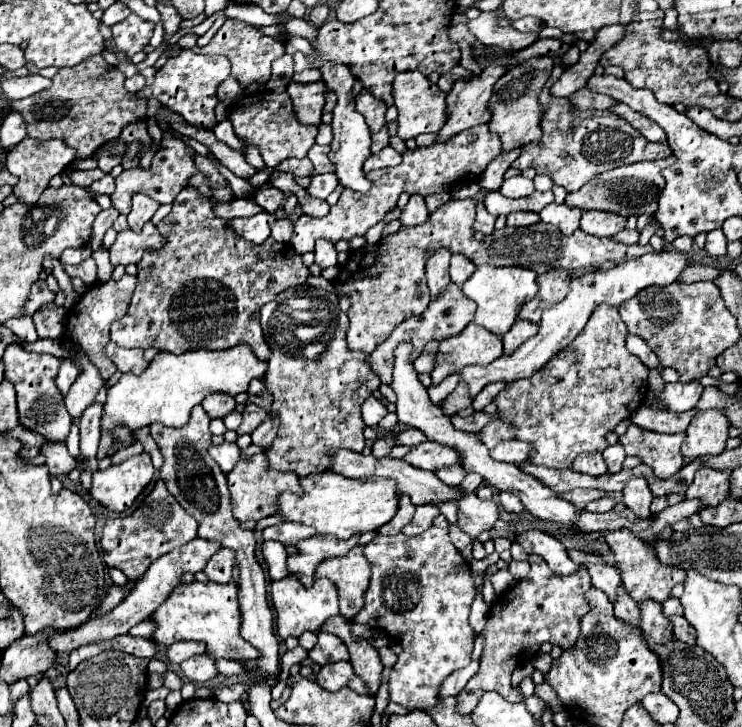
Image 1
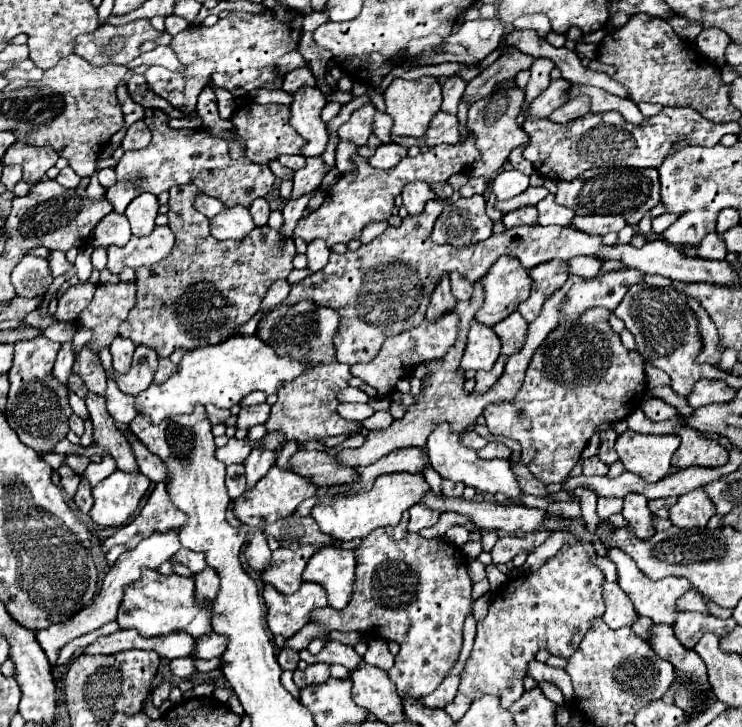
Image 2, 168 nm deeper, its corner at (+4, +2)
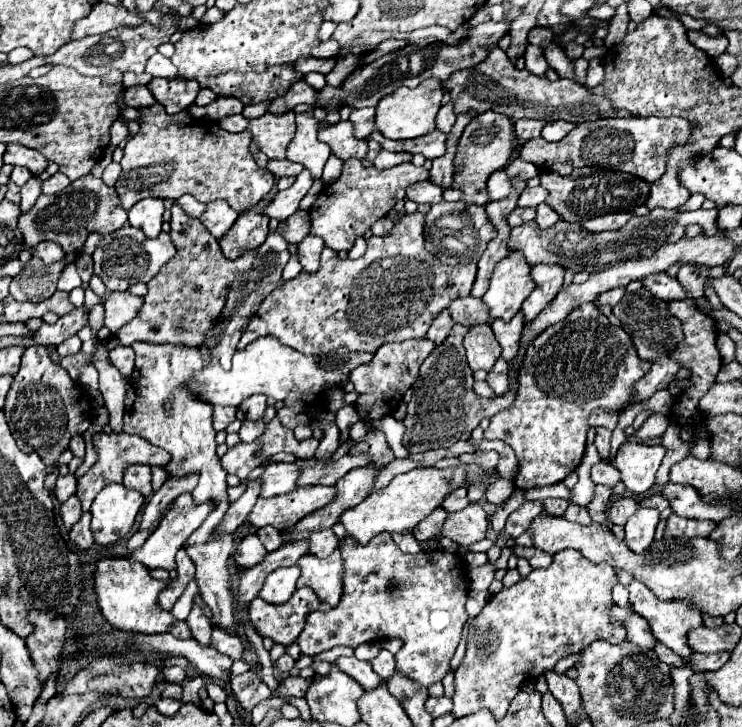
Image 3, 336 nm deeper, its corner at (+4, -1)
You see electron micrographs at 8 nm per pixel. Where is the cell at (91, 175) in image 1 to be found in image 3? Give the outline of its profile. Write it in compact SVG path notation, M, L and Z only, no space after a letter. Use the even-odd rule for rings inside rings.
M56 172L54 176L50 176L48 180L42 182L42 194L56 194L60 190L64 190L70 184L68 176L64 176L62 172Z

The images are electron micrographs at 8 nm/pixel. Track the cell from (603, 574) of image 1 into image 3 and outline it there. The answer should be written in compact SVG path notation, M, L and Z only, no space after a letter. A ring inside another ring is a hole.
M614 606L612 608L612 618L614 620L622 620L624 626L626 626L626 640L644 648L644 650L652 650L656 646L656 638L652 636L648 624L636 614L636 612L628 612L626 608L620 608L620 606Z

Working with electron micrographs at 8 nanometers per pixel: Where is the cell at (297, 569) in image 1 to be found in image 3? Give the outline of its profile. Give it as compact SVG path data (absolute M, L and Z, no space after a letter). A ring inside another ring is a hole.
M288 566L288 568L278 568L276 572L272 572L262 590L260 590L260 598L266 600L268 604L284 604L296 590L296 580L300 576L300 568L298 566Z

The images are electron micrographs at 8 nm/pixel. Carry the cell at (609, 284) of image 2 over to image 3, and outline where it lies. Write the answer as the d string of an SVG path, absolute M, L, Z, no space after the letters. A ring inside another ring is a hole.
M612 288L612 290L604 292L604 294L600 294L600 296L598 296L598 300L596 300L596 304L598 304L598 306L604 306L604 304L616 306L616 302L620 302L620 300L622 300L624 292L626 292L624 288Z

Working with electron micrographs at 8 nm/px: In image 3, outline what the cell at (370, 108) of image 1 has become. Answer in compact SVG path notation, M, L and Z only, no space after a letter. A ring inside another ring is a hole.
M338 122L330 128L324 128L318 132L318 140L328 144L332 148L332 154L338 156L340 160L348 160L348 158L358 158L362 160L368 152L368 144L364 140L356 140L352 136L352 124L346 122Z

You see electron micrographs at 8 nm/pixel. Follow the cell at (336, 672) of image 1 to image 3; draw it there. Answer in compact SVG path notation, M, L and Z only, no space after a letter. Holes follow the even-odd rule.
M292 676L282 678L282 680L280 680L280 686L278 686L278 690L276 690L274 696L280 696L280 698L286 698L286 696L302 698L302 696L306 694L308 686L310 686L310 680L312 680L312 678L304 680L304 678L300 678L300 676L296 676L296 678L292 678Z

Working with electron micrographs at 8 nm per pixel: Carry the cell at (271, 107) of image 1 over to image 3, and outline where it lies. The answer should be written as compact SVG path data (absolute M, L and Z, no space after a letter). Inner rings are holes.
M266 112L262 118L250 120L248 130L268 158L286 158L286 148L296 130L294 112L286 112L284 116L272 116Z

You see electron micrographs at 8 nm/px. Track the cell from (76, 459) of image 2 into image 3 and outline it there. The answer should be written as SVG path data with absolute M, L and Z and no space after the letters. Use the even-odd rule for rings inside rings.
M58 476L58 482L56 482L56 490L54 490L54 496L58 498L58 502L66 502L68 496L72 496L76 492L76 478L74 476Z

